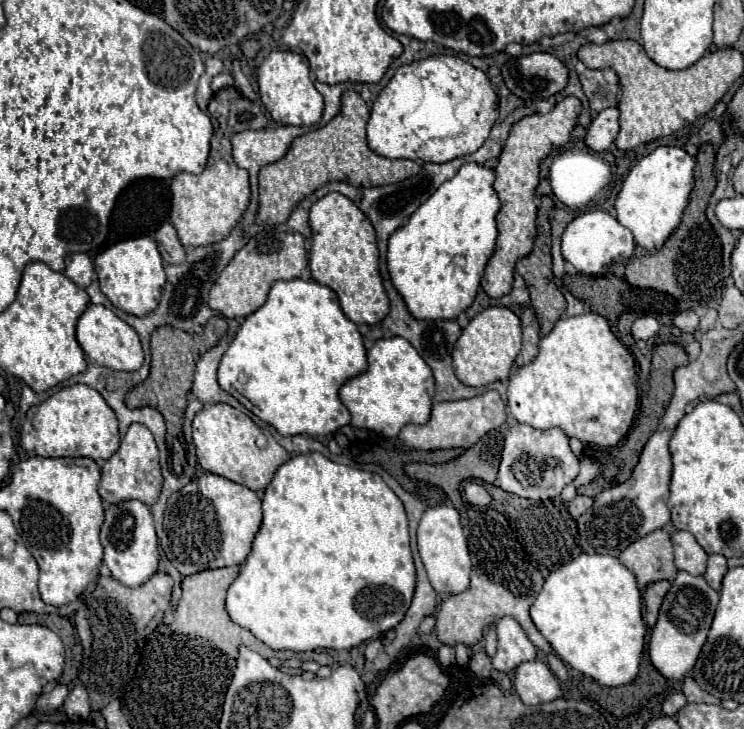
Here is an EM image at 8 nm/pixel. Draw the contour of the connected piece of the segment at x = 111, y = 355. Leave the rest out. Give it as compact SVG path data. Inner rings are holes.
M88 304L88 308L78 318L76 340L90 362L112 370L138 370L144 362L138 334L124 320L120 320L112 310L100 304Z

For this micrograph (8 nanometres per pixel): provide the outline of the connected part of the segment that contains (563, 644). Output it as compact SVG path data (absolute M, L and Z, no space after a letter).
M580 554L560 566L544 580L530 616L556 656L584 676L604 686L622 686L638 676L646 636L642 600L634 574L618 558Z

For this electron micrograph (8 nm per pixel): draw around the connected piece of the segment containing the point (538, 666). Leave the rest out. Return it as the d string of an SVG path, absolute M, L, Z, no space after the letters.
M540 660L522 662L514 670L514 688L520 700L528 706L552 702L562 696L560 682L550 672L550 668Z

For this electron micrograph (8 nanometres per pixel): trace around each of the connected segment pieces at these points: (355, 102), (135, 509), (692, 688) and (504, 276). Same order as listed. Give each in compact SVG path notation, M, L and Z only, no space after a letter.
M354 90L342 94L340 112L322 128L298 136L284 158L266 164L258 174L258 194L260 206L256 214L256 224L282 224L288 220L292 208L308 194L324 186L326 182L346 182L356 188L384 186L402 182L408 176L420 172L420 164L414 160L388 160L372 152L366 144L366 122L370 118L368 104Z
M124 500L104 510L104 524L100 528L100 544L104 546L104 564L112 576L124 586L144 584L158 568L158 538L150 508L140 500Z
M684 678L684 694L688 698L688 702L708 702L708 704L720 704L718 698L710 696L708 692L704 692L696 682L694 678Z
M568 96L562 102L558 102L554 110L550 110L548 114L532 114L518 120L504 142L502 154L498 156L498 164L494 168L496 172L494 190L500 198L500 210L496 214L498 238L496 238L494 254L488 260L480 282L484 292L492 298L500 298L510 292L516 260L530 254L532 250L534 236L536 236L536 224L534 224L536 204L532 200L534 200L534 188L538 186L538 180L540 180L540 162L550 154L552 148L564 146L570 140L570 132L578 120L580 110L582 110L580 100L574 96Z

